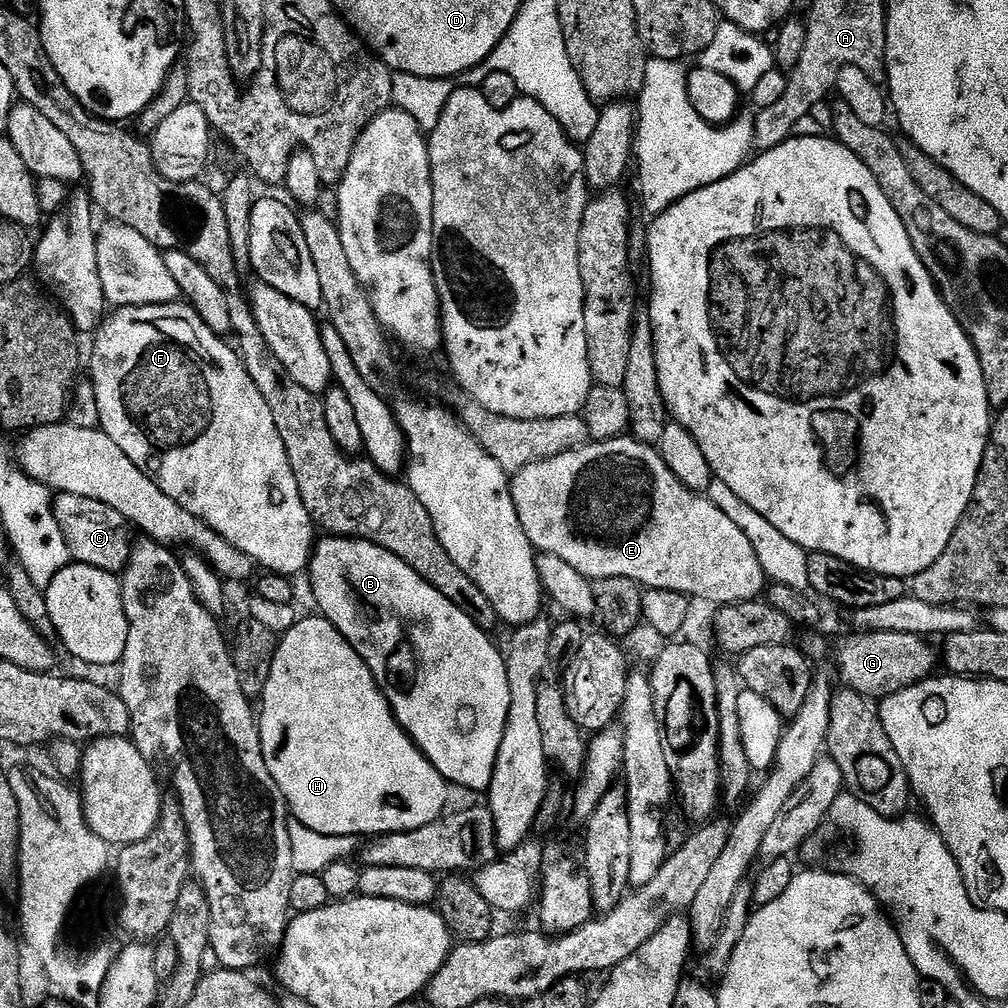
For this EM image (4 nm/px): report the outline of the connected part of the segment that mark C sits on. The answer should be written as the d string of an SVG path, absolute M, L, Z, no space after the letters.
M60 494L55 497L56 517L64 531L64 537L73 557L81 564L98 566L100 570L123 573L132 557L134 539L133 529L126 518L118 514L118 510L110 510L106 502L98 502L94 498L82 498Z

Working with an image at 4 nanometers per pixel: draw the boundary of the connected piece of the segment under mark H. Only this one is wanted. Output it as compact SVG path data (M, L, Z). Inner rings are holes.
M323 615L308 616L297 619L296 625L279 637L276 646L274 666L270 670L270 682L266 682L266 690L262 697L262 703L258 708L258 723L260 726L260 741L262 742L262 754L266 762L266 770L270 770L270 778L278 786L278 790L284 796L284 802L294 820L318 834L328 836L357 836L359 838L375 838L386 836L389 832L409 832L418 830L430 822L440 819L445 815L448 804L448 791L450 785L442 774L431 764L422 749L415 744L412 737L404 731L392 710L392 704L388 700L388 693L374 678L370 666L366 666L364 659L354 650L352 643L338 631L335 626Z

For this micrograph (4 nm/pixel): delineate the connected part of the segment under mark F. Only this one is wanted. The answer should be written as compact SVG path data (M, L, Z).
M187 302L117 307L112 313L114 313L113 316L109 315L103 321L94 336L96 353L92 356L90 383L96 390L96 405L100 415L99 427L118 445L118 450L122 450L126 458L130 458L130 462L137 464L142 471L155 480L157 486L170 499L181 504L186 511L197 516L199 520L203 520L234 547L251 557L259 567L261 564L262 567L269 568L280 576L296 576L299 572L307 573L312 562L314 545L318 540L318 535L316 536L318 528L304 505L298 478L286 454L286 446L274 422L274 414L270 414L270 406L266 398L262 398L258 386L254 384L252 376L244 368L243 359L238 355L237 349L223 344L220 341L223 339L204 325L204 319Z

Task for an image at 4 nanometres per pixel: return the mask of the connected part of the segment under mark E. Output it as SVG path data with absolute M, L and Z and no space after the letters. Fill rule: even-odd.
M617 438L615 440L601 440L589 442L570 452L563 452L550 460L540 460L531 464L523 471L515 473L511 477L512 497L514 506L518 510L518 518L522 522L522 530L526 530L526 538L530 538L533 548L541 553L562 558L568 566L574 566L578 574L585 576L593 582L597 580L609 580L610 578L630 578L645 589L674 590L681 592L683 596L695 598L697 601L708 601L712 606L727 606L738 604L746 600L756 600L765 591L766 573L760 564L760 556L756 547L750 542L747 532L743 532L738 525L730 519L727 512L719 503L707 500L708 496L687 488L671 472L659 451L640 440L628 440L629 438Z

